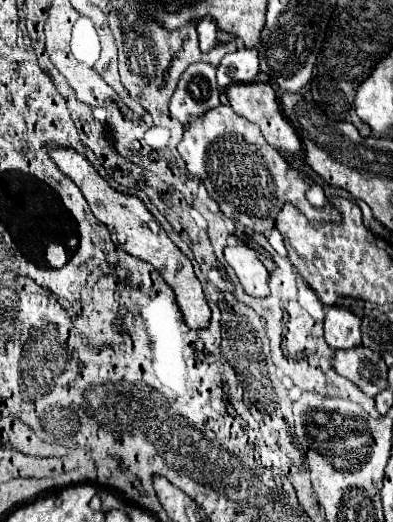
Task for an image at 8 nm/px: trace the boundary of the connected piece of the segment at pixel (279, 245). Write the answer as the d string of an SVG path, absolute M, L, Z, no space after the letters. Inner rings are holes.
M277 229L271 231L271 235L269 235L269 243L271 243L271 247L273 247L281 257L287 257L287 249L285 249L283 237L281 237L281 233L279 233Z

